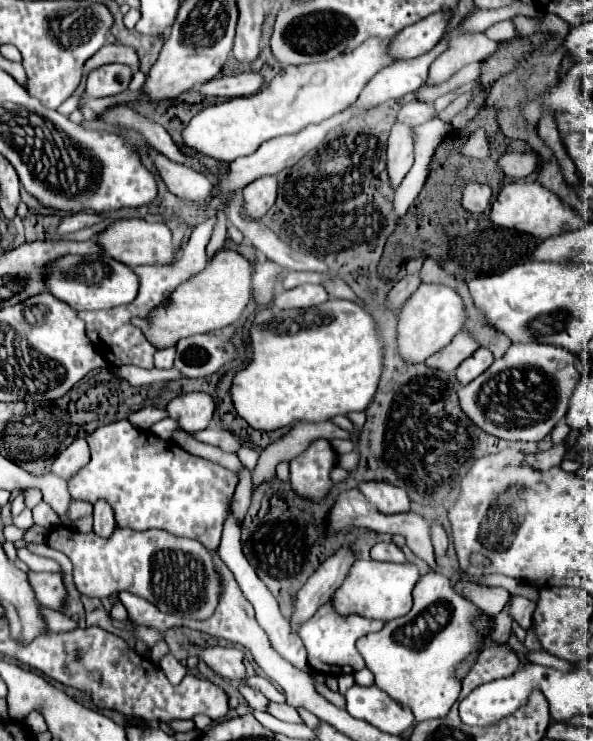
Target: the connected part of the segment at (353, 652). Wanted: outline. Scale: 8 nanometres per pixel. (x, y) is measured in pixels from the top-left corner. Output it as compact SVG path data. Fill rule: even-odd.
M330 600L322 608L318 608L318 612L306 624L300 624L296 632L308 650L308 664L312 670L316 670L324 676L342 676L342 674L354 674L366 666L360 652L356 650L356 640L366 634L380 632L384 624L386 622L382 622L382 620L370 620L370 618L364 618L358 614L342 616L336 612L336 608Z

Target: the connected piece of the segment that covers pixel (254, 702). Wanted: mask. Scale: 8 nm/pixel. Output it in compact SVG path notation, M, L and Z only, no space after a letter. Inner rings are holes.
M240 684L238 690L240 690L240 694L246 698L246 702L248 702L252 708L256 708L256 710L264 710L264 708L266 708L266 702L268 702L268 700L266 700L258 690L254 690L252 686Z

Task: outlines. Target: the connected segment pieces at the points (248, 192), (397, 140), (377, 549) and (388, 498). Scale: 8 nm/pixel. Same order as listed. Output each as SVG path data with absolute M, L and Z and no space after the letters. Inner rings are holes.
M264 176L254 182L250 182L242 192L244 192L244 212L248 218L258 220L262 218L268 208L276 200L276 190L278 190L278 180L276 176Z
M396 122L388 138L388 174L392 186L398 188L410 166L414 164L414 128Z
M378 542L372 550L370 550L370 556L374 560L380 560L380 562L404 562L404 554L402 550L394 544L394 542Z
M366 480L358 484L358 490L366 496L366 500L380 512L392 514L392 512L406 512L410 510L410 502L404 488L398 488L394 484L386 484L384 480Z

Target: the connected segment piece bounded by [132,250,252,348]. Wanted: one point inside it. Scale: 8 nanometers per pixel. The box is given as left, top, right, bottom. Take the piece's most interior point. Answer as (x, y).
(215, 298)

